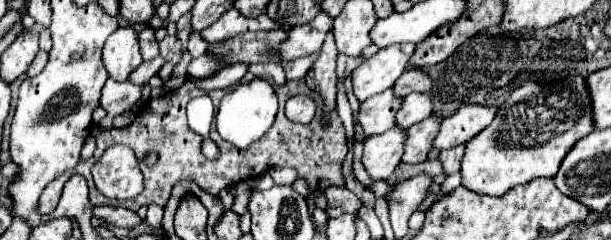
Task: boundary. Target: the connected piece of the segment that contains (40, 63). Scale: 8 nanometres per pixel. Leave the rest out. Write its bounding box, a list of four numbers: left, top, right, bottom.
[28,51,48,77]

